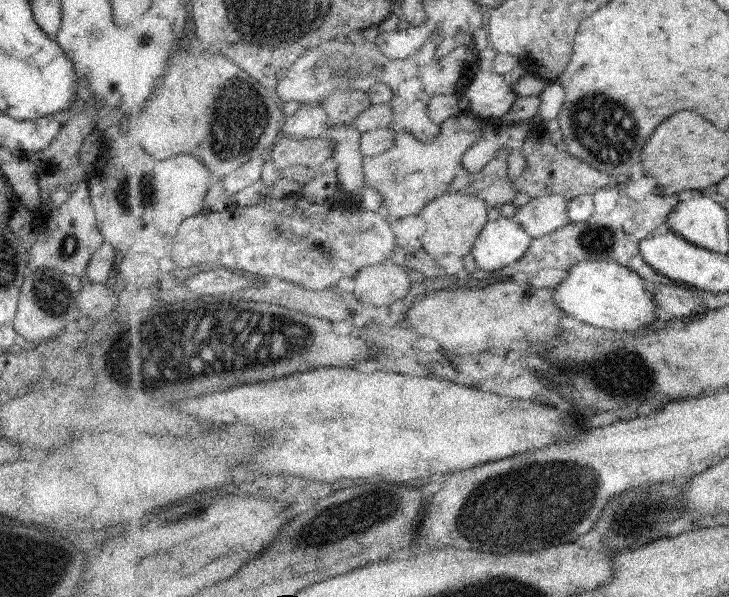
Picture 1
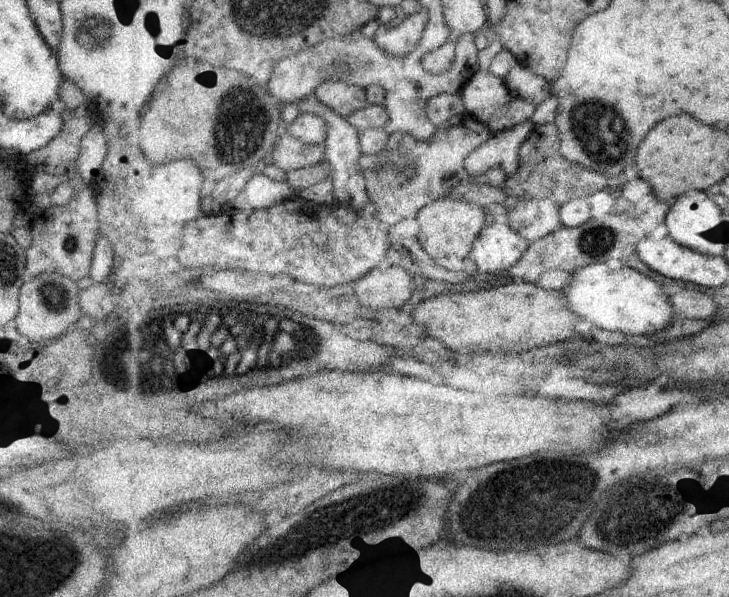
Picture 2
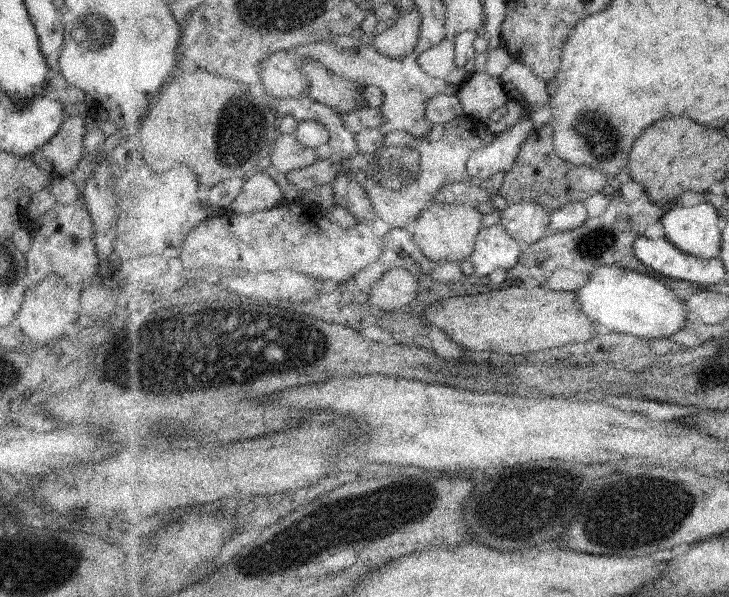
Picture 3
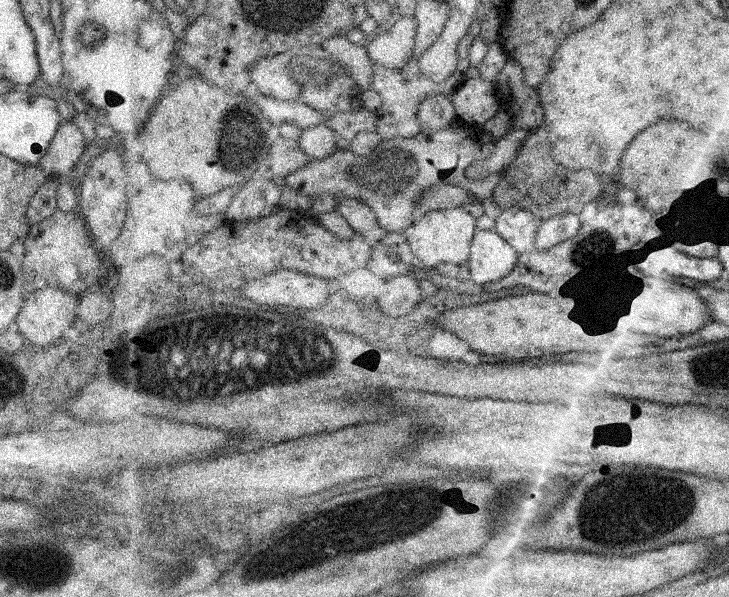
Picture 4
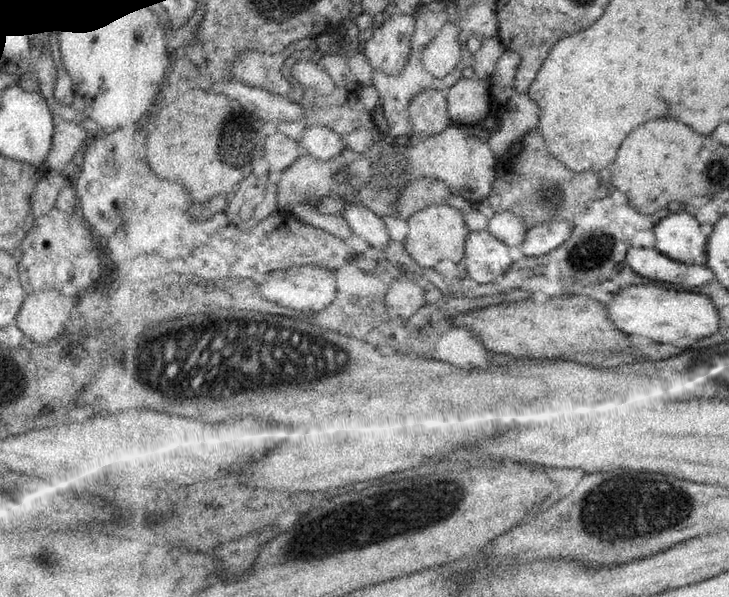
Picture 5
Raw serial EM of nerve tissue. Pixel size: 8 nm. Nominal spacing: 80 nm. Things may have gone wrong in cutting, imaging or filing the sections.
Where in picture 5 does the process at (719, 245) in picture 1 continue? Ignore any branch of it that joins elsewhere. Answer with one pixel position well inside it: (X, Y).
(680, 237)

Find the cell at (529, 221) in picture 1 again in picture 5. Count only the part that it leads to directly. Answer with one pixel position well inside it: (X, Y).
(510, 228)

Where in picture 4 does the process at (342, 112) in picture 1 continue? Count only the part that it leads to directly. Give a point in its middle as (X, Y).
(342, 95)

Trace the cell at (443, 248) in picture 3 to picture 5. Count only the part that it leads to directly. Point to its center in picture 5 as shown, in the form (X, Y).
(439, 233)

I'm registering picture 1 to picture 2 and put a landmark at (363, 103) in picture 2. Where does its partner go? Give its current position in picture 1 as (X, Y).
(363, 103)

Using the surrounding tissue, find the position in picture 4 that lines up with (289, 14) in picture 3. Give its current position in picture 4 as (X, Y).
(287, 18)

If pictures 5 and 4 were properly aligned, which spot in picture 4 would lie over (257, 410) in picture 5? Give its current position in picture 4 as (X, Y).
(259, 413)

